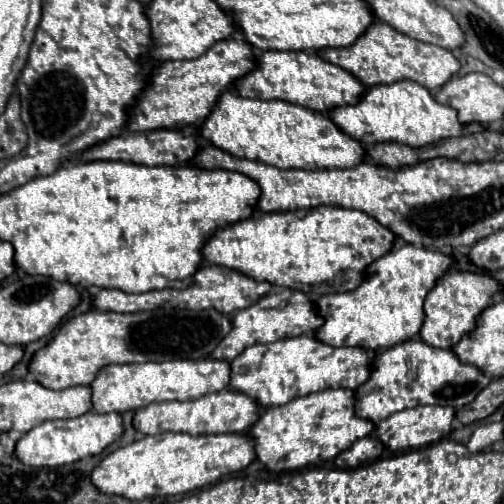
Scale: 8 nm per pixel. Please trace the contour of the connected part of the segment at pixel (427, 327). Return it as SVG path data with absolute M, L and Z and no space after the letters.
M447 270L425 296L425 302L423 302L425 320L419 330L421 342L435 348L445 348L445 350L451 348L461 340L465 332L471 332L475 328L477 316L489 306L489 296L499 290L501 286L487 274Z

